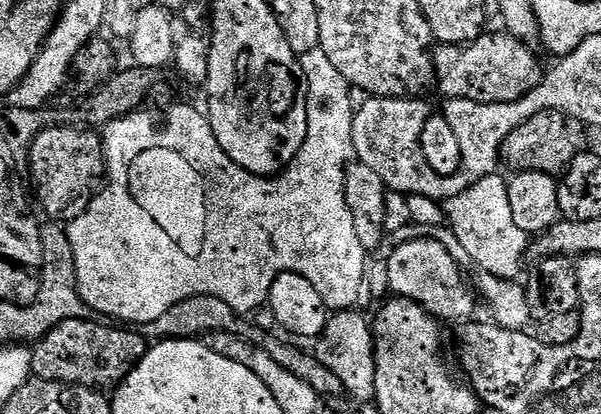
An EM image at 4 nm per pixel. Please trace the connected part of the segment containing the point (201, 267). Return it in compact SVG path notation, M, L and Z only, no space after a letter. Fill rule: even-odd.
M320 49L301 55L300 75L304 80L304 99L306 95L306 123L304 119L302 147L298 151L298 156L290 162L285 171L280 171L273 177L253 175L244 169L240 169L240 165L232 162L224 153L224 149L220 149L220 145L210 128L209 118L199 108L198 112L196 108L189 107L186 103L176 104L167 113L166 119L170 123L153 123L151 117L144 113L145 111L135 111L103 126L102 140L105 158L112 163L114 159L114 163L118 167L126 167L126 173L124 179L117 181L116 191L95 194L89 200L88 206L90 208L71 225L70 231L68 230L76 291L81 302L87 308L104 315L110 315L115 321L121 321L123 324L133 325L156 321L156 317L160 317L160 313L172 309L172 305L176 305L176 301L184 301L188 297L194 296L214 296L224 301L238 314L248 315L255 309L267 304L270 286L274 283L274 278L286 271L295 271L298 275L304 276L308 281L312 281L312 285L317 291L323 293L363 289L363 279L368 272L368 266L366 266L368 252L366 248L360 245L360 241L356 237L356 229L352 225L352 213L348 209L346 194L344 193L346 164L351 162L354 150L352 125L354 124L356 107L353 102L350 104L352 88L350 82L343 75L336 73L332 61L328 61L328 57Z

